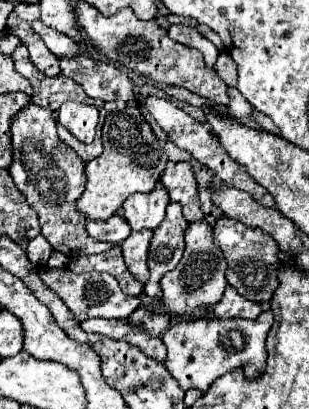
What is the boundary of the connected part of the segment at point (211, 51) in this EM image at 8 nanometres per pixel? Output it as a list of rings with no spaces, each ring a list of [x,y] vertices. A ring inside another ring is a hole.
[[[172,24],[170,26],[170,36],[176,42],[180,42],[180,44],[194,46],[196,50],[200,50],[204,54],[204,60],[206,60],[208,66],[214,66],[216,64],[218,48],[208,38],[204,38],[196,28],[190,28],[190,26],[184,26],[184,24]]]

